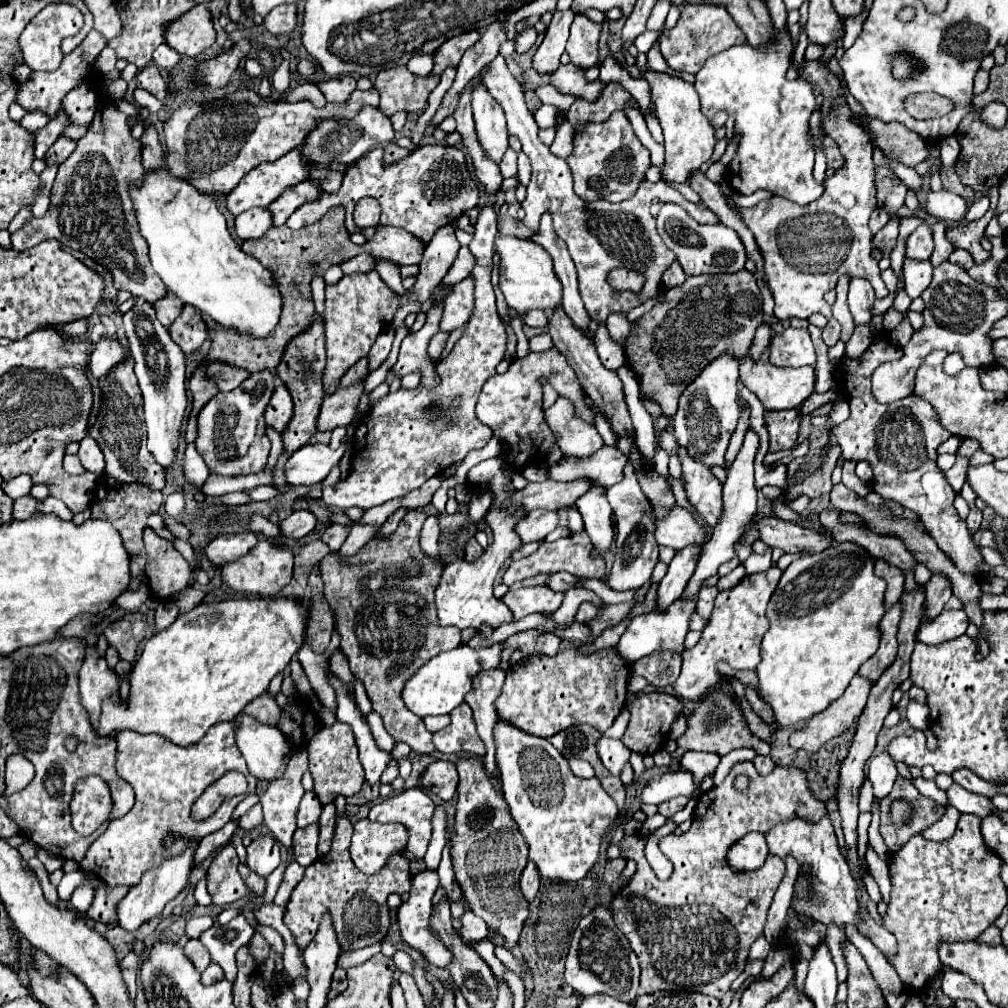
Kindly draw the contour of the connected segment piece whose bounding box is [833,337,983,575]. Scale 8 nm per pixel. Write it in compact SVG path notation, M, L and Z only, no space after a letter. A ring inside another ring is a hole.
M873 337L865 353L855 359L841 359L837 369L837 379L841 381L849 405L851 417L833 429L839 439L845 459L869 461L873 469L873 491L887 501L897 501L899 505L911 509L925 531L939 543L939 549L965 573L977 575L983 557L979 547L973 543L967 531L967 523L957 515L953 507L955 491L947 483L945 475L937 469L937 447L951 437L945 427L939 427L935 419L935 409L925 399L909 395L897 403L881 405L871 393L871 375L877 365L885 361L899 359L903 349L891 343L887 337Z

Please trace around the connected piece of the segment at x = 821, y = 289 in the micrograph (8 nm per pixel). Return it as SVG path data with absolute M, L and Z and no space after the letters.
M835 99L831 103L831 113L827 117L821 117L823 121L823 131L827 131L827 135L831 139L835 139L835 143L839 145L841 157L843 157L843 167L835 171L833 177L825 179L825 191L823 195L813 201L807 207L801 207L797 203L791 203L789 199L783 199L779 195L761 201L755 207L739 207L733 201L733 189L729 185L719 185L721 193L727 199L727 205L731 209L735 209L739 213L739 217L745 221L745 225L749 227L749 231L753 233L759 253L763 257L763 269L765 269L765 279L767 285L775 297L775 317L777 319L807 319L813 313L823 313L827 319L831 317L831 309L827 309L827 301L823 299L823 293L833 289L839 275L849 275L849 277L865 277L873 289L877 299L883 299L889 295L883 279L881 279L881 271L877 261L871 257L871 239L873 233L869 229L869 215L871 211L877 207L877 197L875 197L875 163L871 159L871 139L865 133L865 129L855 123L851 109L847 107L845 99Z

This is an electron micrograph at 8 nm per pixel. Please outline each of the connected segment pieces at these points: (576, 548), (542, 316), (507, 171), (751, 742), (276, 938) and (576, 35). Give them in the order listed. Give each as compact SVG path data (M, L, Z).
M585 529L579 535L569 535L565 539L553 541L553 543L543 541L541 547L533 555L529 555L529 557L525 557L521 561L513 561L507 567L507 571L503 575L503 583L511 587L513 583L523 581L527 577L535 577L539 573L549 575L549 573L557 573L557 571L569 571L569 573L573 573L577 577L597 577L597 579L605 577L605 559L601 555L593 555L593 543L589 541Z
M541 309L525 313L525 325L529 327L547 327L547 323L549 323L549 317Z
M509 149L505 153L505 157L502 158L499 168L504 179L517 175L517 153L513 149Z
M721 683L721 687L715 687L703 695L695 711L687 717L687 731L683 733L683 737L677 739L677 751L671 753L673 759L679 759L685 751L711 751L723 757L729 751L739 749L739 747L755 749L757 755L769 755L769 749L771 749L769 743L759 741L755 735L751 735L739 703L731 695L735 693L729 687L729 683Z
M258 925L255 931L261 933L276 953L283 954L285 944L282 936L275 929L266 925Z
M575 15L571 35L567 41L567 53L571 57L571 63L579 65L581 69L601 65L599 37L601 37L601 23L595 23L585 15Z

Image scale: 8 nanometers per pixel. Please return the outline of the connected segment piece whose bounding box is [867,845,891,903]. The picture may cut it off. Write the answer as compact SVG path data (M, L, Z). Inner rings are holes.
M867 847L867 865L869 865L869 873L873 875L873 879L877 881L883 899L889 903L889 891L891 891L891 881L889 881L889 867L887 861L879 859L877 853L873 851L873 847Z

